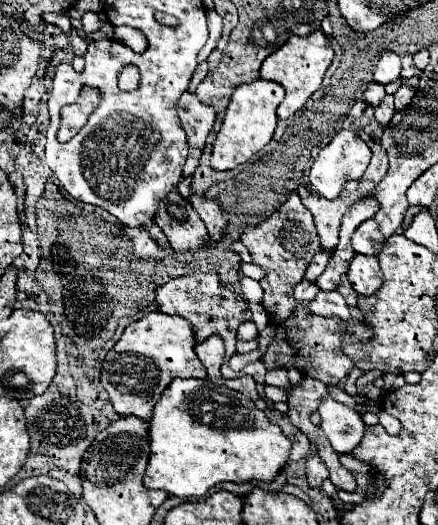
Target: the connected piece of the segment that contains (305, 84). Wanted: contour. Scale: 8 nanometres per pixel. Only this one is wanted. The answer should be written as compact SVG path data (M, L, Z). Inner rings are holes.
M314 30L314 34L308 34L306 38L290 36L282 48L278 48L274 54L270 54L262 62L260 76L264 80L274 80L274 82L282 84L286 90L286 98L278 106L280 120L290 118L294 114L294 110L300 110L300 100L304 100L304 92L306 92L306 98L310 98L320 88L324 72L332 64L332 58L334 58L334 54L332 54L330 40L326 38L326 34L322 30Z

